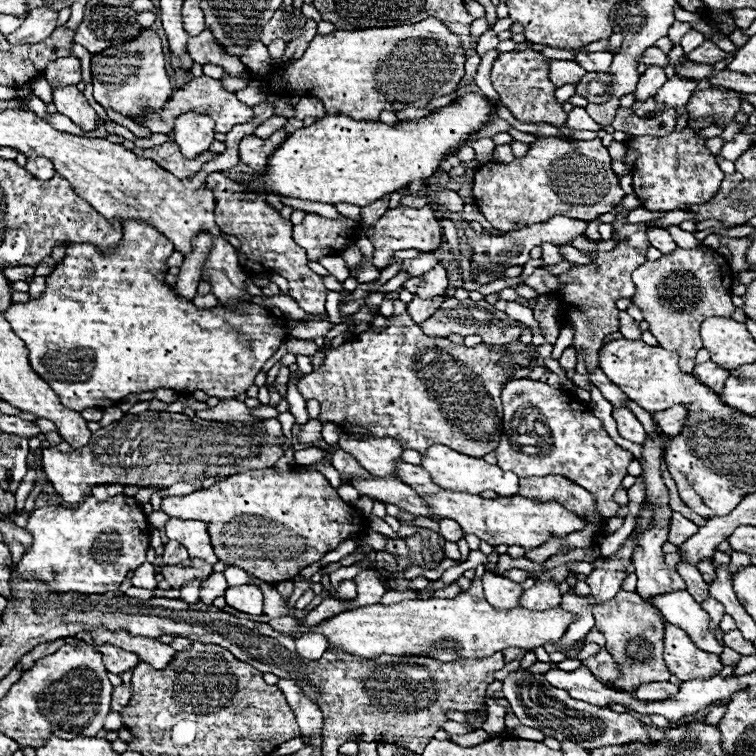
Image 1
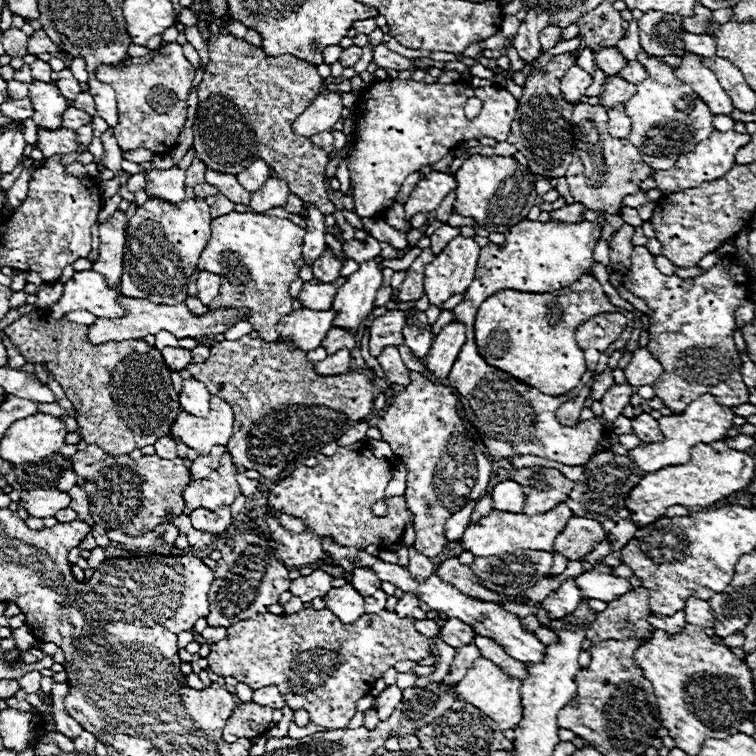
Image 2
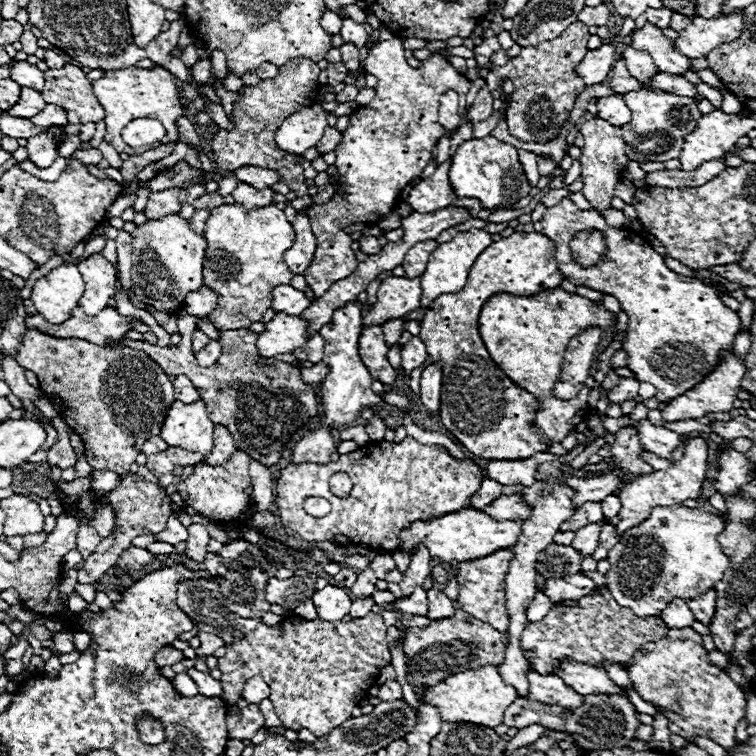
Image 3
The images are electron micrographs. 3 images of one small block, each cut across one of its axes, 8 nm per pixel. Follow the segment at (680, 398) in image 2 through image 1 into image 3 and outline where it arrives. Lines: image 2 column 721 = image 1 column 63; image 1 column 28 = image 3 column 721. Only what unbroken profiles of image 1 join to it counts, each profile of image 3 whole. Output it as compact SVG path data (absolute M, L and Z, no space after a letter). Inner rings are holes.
M562 198L556 206L546 208L542 226L542 232L558 244L558 268L572 284L588 286L620 300L622 310L630 318L628 338L622 348L628 354L628 368L640 382L650 382L656 388L658 402L670 402L700 384L720 364L722 350L732 348L740 328L738 314L718 298L712 286L668 270L664 258L634 232L608 226L598 210L580 210L570 198ZM582 230L600 230L606 238L606 258L592 270L582 270L568 250L570 238ZM678 342L692 344L696 350L660 350Z

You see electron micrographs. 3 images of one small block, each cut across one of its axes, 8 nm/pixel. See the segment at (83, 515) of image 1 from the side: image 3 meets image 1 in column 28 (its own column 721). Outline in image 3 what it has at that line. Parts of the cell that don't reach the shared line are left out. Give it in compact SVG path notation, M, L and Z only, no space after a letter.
M656 506L642 524L626 530L622 540L610 550L612 564L606 574L606 588L624 608L632 608L638 616L656 616L674 598L690 600L714 588L730 566L730 558L722 552L718 534L726 528L718 514L702 508Z

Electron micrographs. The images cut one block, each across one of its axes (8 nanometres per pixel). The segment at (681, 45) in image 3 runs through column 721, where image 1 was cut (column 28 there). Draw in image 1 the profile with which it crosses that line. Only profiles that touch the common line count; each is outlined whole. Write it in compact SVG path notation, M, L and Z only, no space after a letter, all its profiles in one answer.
M34 8L18 30L6 34L6 40L10 44L38 44L56 30L56 18L58 12L50 8Z

